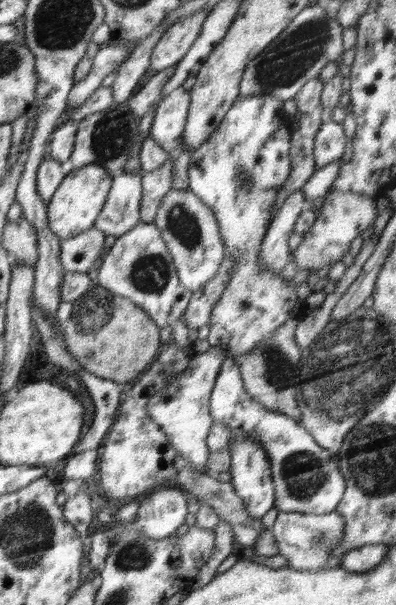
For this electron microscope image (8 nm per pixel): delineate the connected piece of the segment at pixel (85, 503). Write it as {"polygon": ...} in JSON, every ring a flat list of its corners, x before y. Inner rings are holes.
{"polygon":[[77,492,69,496,63,505,64,518,75,528,81,540,91,536,91,521,93,521,91,498,86,492]]}

